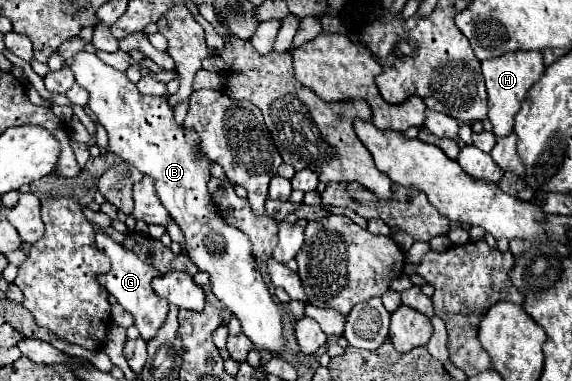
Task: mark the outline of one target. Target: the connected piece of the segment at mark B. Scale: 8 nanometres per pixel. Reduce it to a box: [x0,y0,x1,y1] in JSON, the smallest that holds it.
[71,51,285,353]

